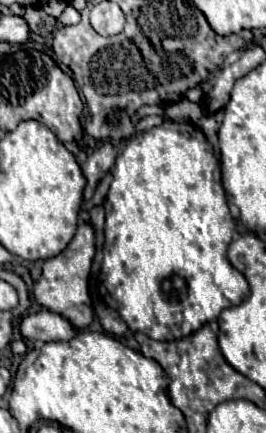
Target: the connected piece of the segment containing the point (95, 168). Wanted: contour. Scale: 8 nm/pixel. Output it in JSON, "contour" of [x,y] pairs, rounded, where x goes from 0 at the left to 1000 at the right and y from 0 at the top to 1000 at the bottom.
{"contour":[[[410,330],[383,333],[353,346],[353,353],[331,363],[331,372],[308,381],[316,409],[331,413],[323,441],[316,441],[316,460],[338,460],[353,450],[353,436],[368,427],[368,418],[414,395],[414,386],[429,381],[440,360],[440,346]]]}

